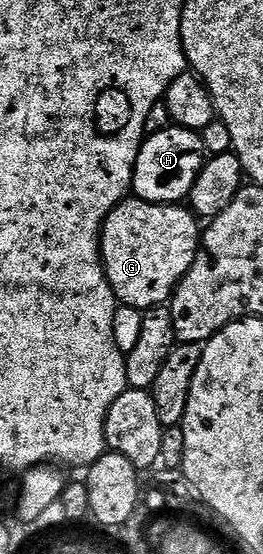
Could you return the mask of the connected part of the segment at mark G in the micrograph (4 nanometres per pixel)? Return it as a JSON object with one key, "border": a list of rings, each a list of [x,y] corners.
{"border":[[[124,199],[111,210],[101,230],[101,260],[107,274],[107,282],[116,298],[124,306],[140,311],[155,308],[170,302],[179,280],[195,262],[195,255],[201,248],[201,225],[190,208],[179,203],[156,205],[153,201]]]}

